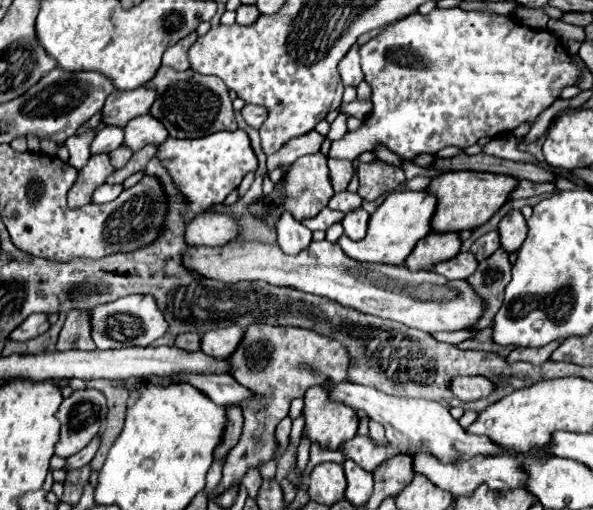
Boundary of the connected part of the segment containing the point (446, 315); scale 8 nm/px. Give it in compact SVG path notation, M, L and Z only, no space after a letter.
M312 241L312 245L304 251L304 253L298 253L298 257L292 257L292 255L286 255L278 245L262 245L262 243L228 243L228 245L222 245L222 247L196 247L196 251L188 251L188 257L184 257L184 265L188 265L190 269L194 269L196 273L204 273L204 277L212 277L212 279L218 279L218 281L228 281L228 283L236 283L236 281L266 281L266 283L274 283L274 285L288 285L288 287L296 287L300 291L306 291L306 293L312 293L312 295L324 295L328 299L334 299L342 305L348 305L348 307L354 307L362 313L368 313L368 315L376 315L376 317L382 317L382 319L392 319L392 321L398 321L398 323L404 323L408 327L414 327L414 329L420 329L420 331L426 331L426 333L438 333L438 331L460 331L460 329L468 329L472 325L476 325L480 321L480 317L484 315L486 311L486 305L484 301L480 299L480 295L474 293L472 285L468 281L450 281L446 279L444 275L438 275L434 271L418 271L418 273L412 273L408 271L404 265L372 265L372 263L360 263L360 261L352 261L346 253L342 253L340 245L338 243L330 243L330 241Z

